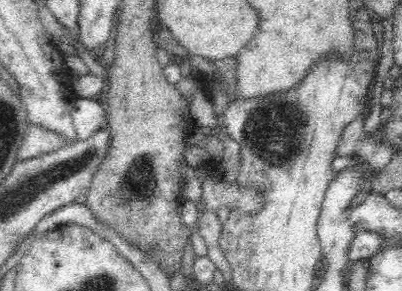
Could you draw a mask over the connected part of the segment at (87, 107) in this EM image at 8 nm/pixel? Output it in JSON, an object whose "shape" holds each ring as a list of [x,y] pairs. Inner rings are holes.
{"shape":[[[76,95],[72,102],[71,114],[76,127],[76,141],[88,140],[106,127],[107,115],[100,101],[95,98],[83,98]]]}

